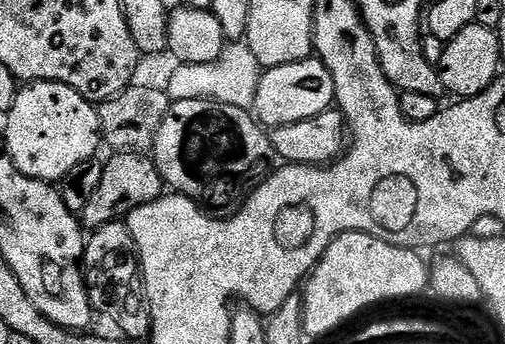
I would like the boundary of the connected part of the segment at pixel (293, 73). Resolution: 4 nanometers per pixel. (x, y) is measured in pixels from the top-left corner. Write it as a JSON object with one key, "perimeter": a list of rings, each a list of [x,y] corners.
{"perimeter":[[[312,57],[289,65],[266,68],[257,85],[253,114],[264,128],[274,129],[281,125],[305,121],[309,117],[317,117],[317,113],[328,110],[336,99],[335,82],[329,69],[322,59]]]}

